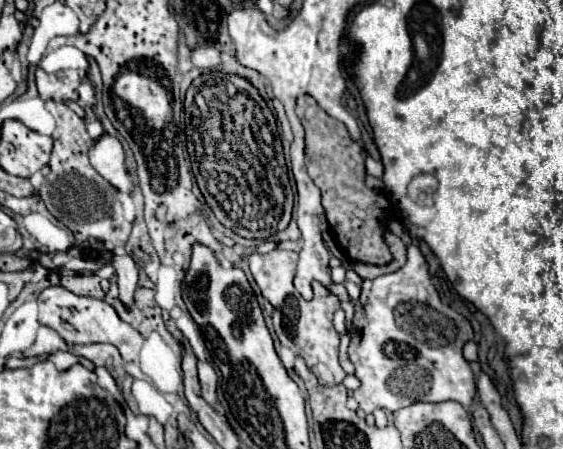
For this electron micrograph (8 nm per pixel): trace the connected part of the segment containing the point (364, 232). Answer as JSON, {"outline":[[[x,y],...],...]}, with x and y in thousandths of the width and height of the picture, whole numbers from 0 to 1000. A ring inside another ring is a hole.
{"outline":[[[536,212],[526,225],[526,256],[533,261],[544,292],[544,372],[547,390],[572,425],[572,461],[579,470],[583,501],[618,577],[657,586],[657,590],[686,590],[696,581],[696,563],[682,541],[682,474],[693,461],[689,443],[664,421],[647,412],[650,376],[647,376],[647,332],[632,318],[618,287],[579,256],[565,229],[551,212]],[[629,470],[647,470],[643,483],[632,483]]]}

